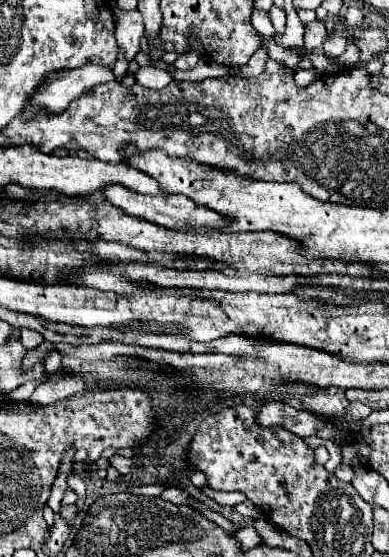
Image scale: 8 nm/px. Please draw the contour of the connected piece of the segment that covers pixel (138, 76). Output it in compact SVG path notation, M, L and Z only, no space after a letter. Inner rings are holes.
M138 67L138 71L134 73L134 79L136 79L136 83L140 83L142 87L148 87L148 89L162 89L172 81L168 71L160 69L160 67Z

